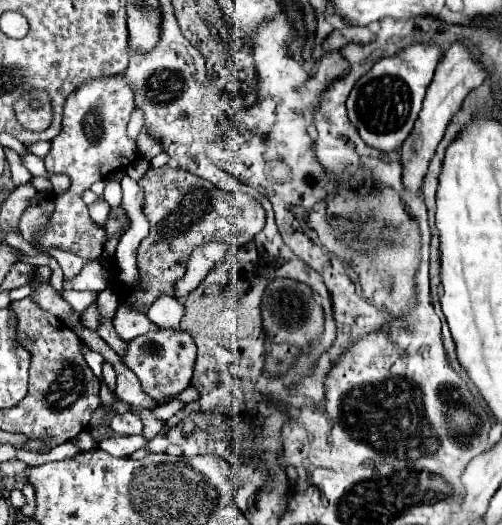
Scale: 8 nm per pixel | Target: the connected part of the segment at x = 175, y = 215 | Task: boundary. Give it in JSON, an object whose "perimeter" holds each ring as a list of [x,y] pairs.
{"perimeter":[[[168,164],[162,168],[150,168],[138,184],[146,196],[142,212],[150,222],[150,234],[138,248],[142,284],[138,288],[122,288],[122,284],[114,280],[114,288],[120,300],[132,298],[136,308],[142,312],[146,312],[146,308],[160,294],[172,294],[172,284],[184,276],[186,262],[196,246],[212,240],[228,246],[242,246],[250,242],[266,224],[266,214],[258,198],[246,192],[232,194],[218,190],[208,180]]]}

